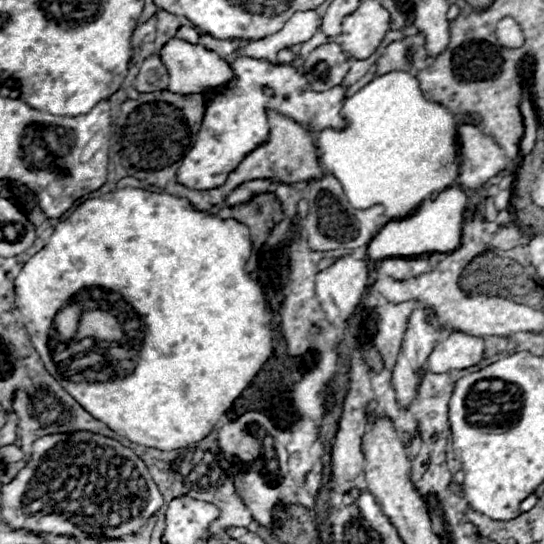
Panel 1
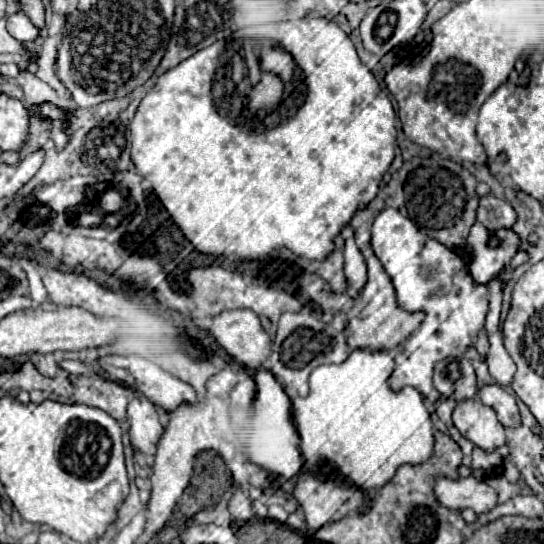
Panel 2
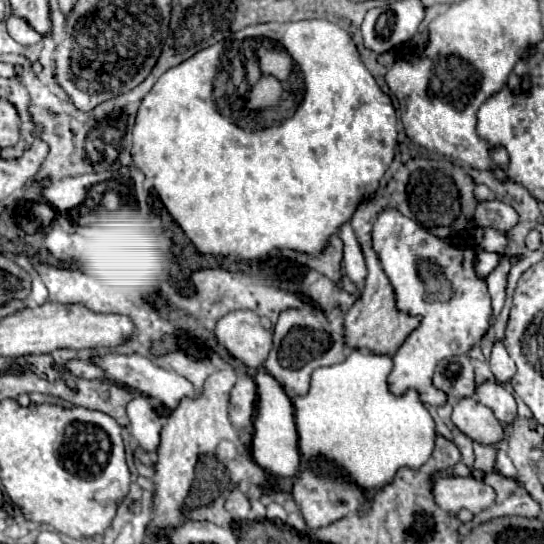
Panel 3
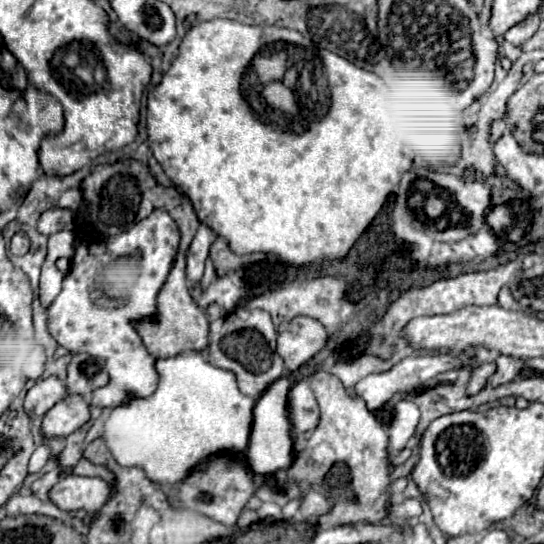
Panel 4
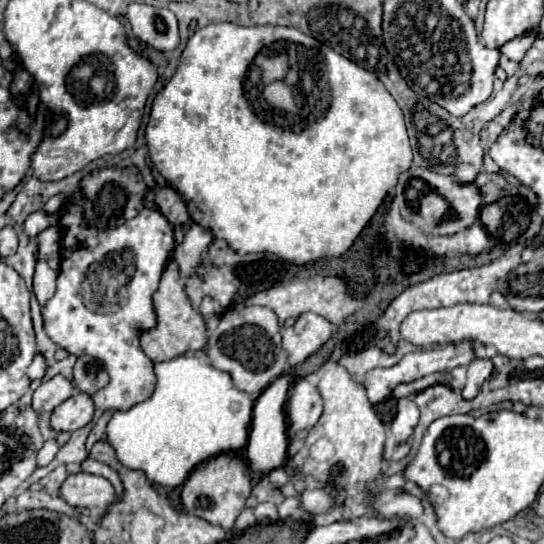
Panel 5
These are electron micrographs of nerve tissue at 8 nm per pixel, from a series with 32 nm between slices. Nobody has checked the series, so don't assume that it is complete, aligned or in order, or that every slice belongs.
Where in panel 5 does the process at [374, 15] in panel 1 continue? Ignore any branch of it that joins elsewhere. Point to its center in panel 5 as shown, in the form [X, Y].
[77, 410]

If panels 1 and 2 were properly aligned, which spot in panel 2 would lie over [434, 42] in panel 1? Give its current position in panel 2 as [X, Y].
[449, 491]

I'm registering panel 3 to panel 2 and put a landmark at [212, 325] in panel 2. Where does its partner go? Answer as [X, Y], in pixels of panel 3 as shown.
[212, 325]

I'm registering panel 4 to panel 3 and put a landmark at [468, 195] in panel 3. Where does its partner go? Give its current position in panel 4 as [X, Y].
[85, 198]

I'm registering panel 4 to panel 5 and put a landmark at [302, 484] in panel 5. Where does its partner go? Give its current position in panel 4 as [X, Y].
[307, 485]

